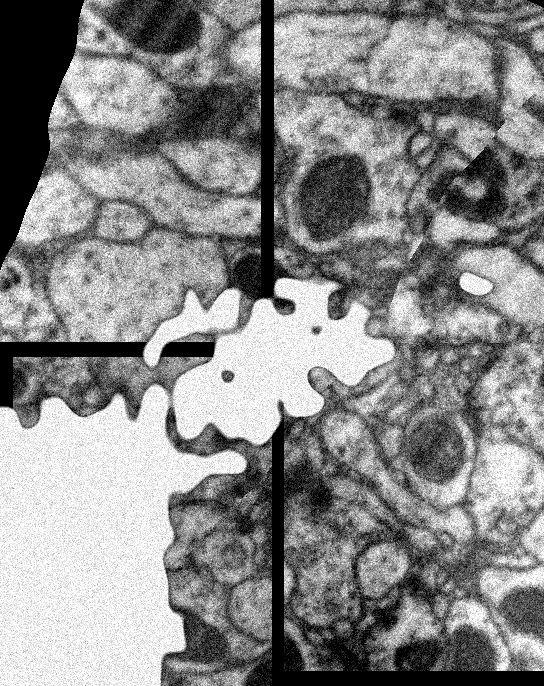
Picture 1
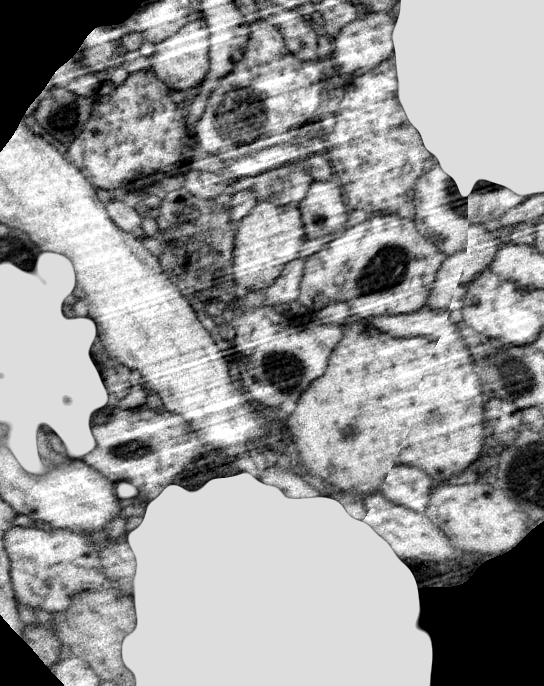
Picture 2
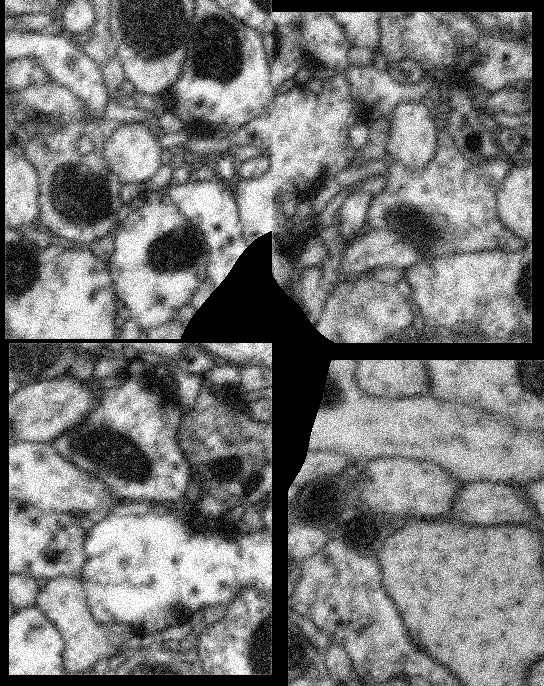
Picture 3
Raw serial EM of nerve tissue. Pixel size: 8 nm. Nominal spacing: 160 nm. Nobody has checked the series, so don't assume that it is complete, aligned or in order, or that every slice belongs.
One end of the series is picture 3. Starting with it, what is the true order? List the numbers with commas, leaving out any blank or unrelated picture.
3, 1, 2

